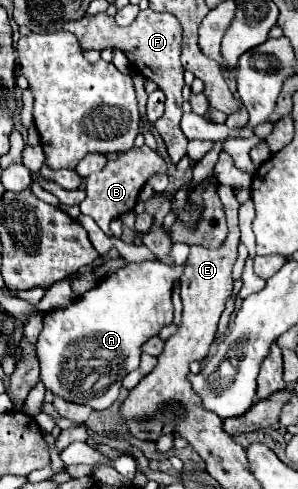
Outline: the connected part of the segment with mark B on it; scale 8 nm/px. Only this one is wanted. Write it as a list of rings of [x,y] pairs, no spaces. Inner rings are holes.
[[[141,146],[141,148],[129,148],[125,152],[119,152],[115,160],[109,160],[105,164],[105,168],[97,174],[91,174],[87,180],[85,180],[85,192],[87,192],[87,198],[79,204],[81,212],[91,216],[97,226],[109,236],[109,222],[113,218],[121,218],[123,214],[131,212],[137,204],[137,198],[139,198],[139,192],[141,188],[145,186],[147,178],[153,174],[153,172],[165,172],[167,166],[163,162],[163,158],[151,150],[149,146]]]

